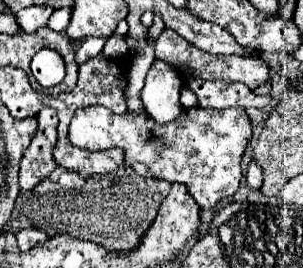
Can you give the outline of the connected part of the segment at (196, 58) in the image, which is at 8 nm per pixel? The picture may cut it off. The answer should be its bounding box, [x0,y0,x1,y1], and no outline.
[156,29,268,89]

